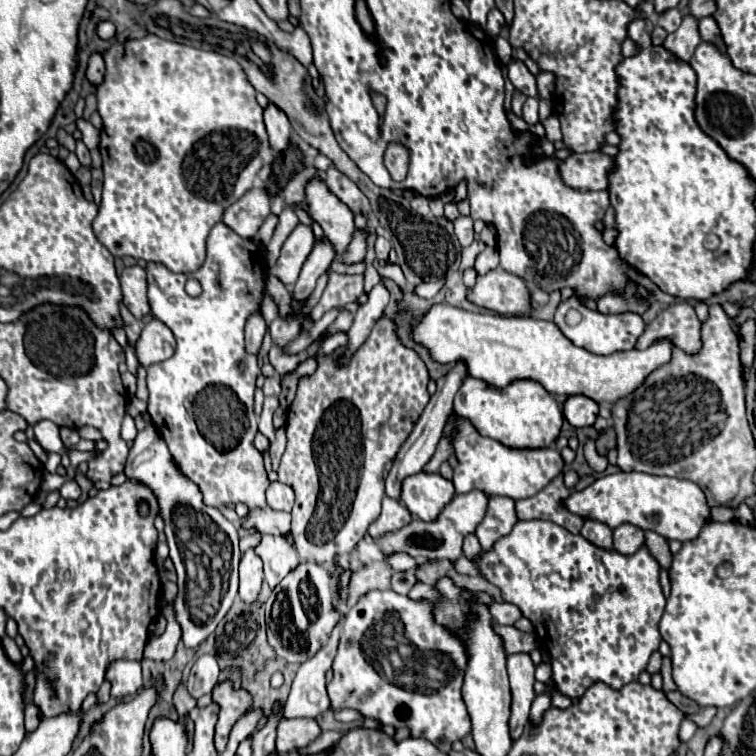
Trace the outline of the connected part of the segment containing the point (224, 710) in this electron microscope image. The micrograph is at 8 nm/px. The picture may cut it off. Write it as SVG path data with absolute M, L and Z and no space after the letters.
M222 682L212 692L214 702L220 706L218 724L216 724L216 750L224 752L228 734L234 726L234 722L250 708L250 694L246 690L234 690L230 682Z

